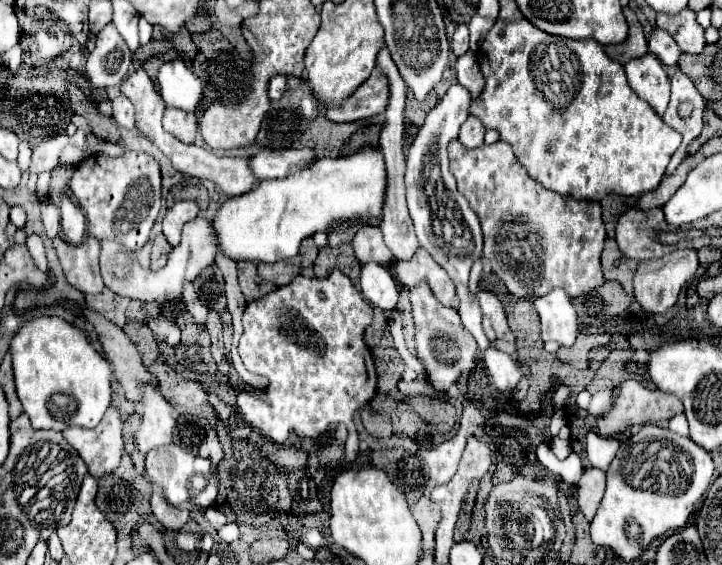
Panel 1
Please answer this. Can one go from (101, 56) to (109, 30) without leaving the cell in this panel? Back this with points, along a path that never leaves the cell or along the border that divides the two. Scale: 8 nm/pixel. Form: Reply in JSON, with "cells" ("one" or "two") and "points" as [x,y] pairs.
{"cells":"one","points":[[110,43]]}

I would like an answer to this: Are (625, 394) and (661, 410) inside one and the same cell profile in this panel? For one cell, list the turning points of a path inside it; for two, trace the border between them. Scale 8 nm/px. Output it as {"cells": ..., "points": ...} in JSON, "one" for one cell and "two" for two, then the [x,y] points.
{"cells":"one","points":[[653,405]]}

